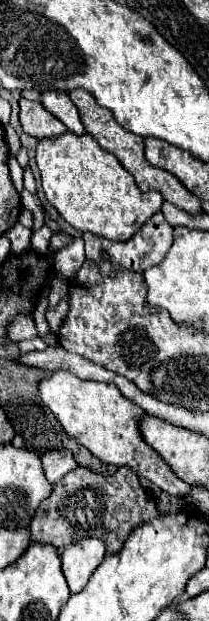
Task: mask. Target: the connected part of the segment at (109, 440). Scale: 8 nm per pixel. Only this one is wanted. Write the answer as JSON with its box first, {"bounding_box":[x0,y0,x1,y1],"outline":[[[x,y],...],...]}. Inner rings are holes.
{"bounding_box":[39,371,191,497],"outline":[[[55,371],[51,377],[39,383],[39,397],[53,411],[65,433],[69,433],[69,437],[73,437],[77,443],[85,445],[103,463],[131,467],[139,477],[157,483],[169,495],[181,497],[189,493],[191,487],[181,481],[161,459],[161,455],[143,441],[137,419],[141,421],[141,417],[145,417],[145,411],[123,397],[113,383],[85,381],[67,371]]]}

